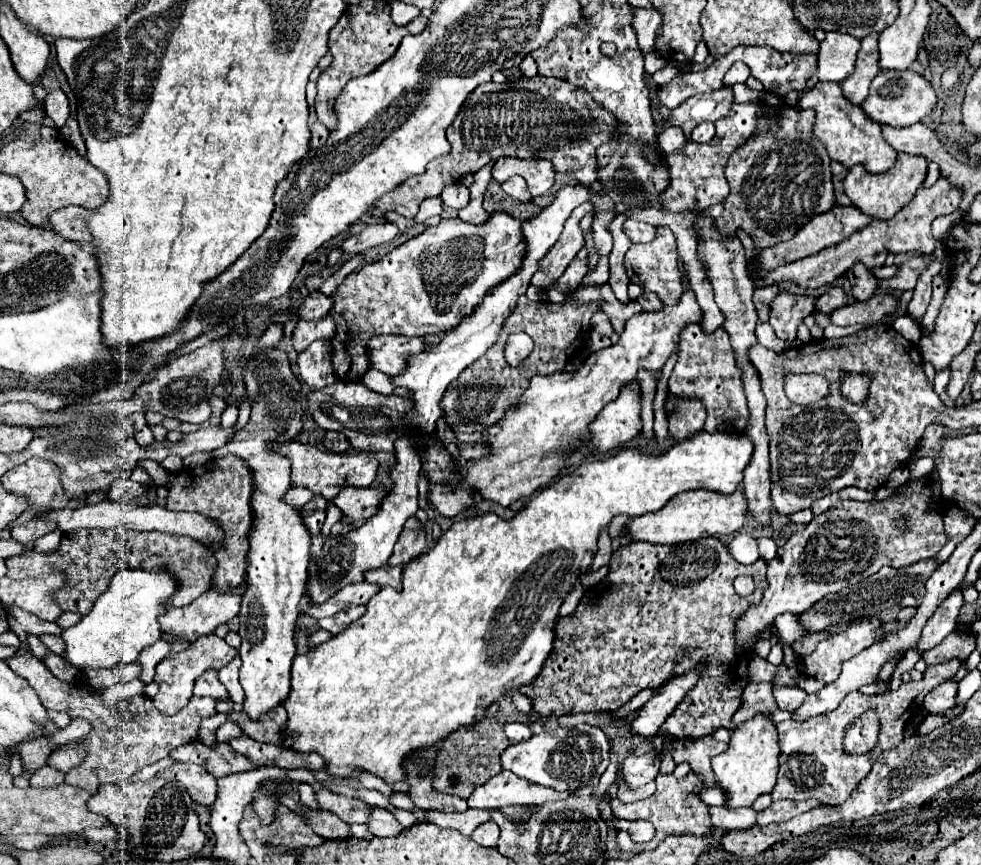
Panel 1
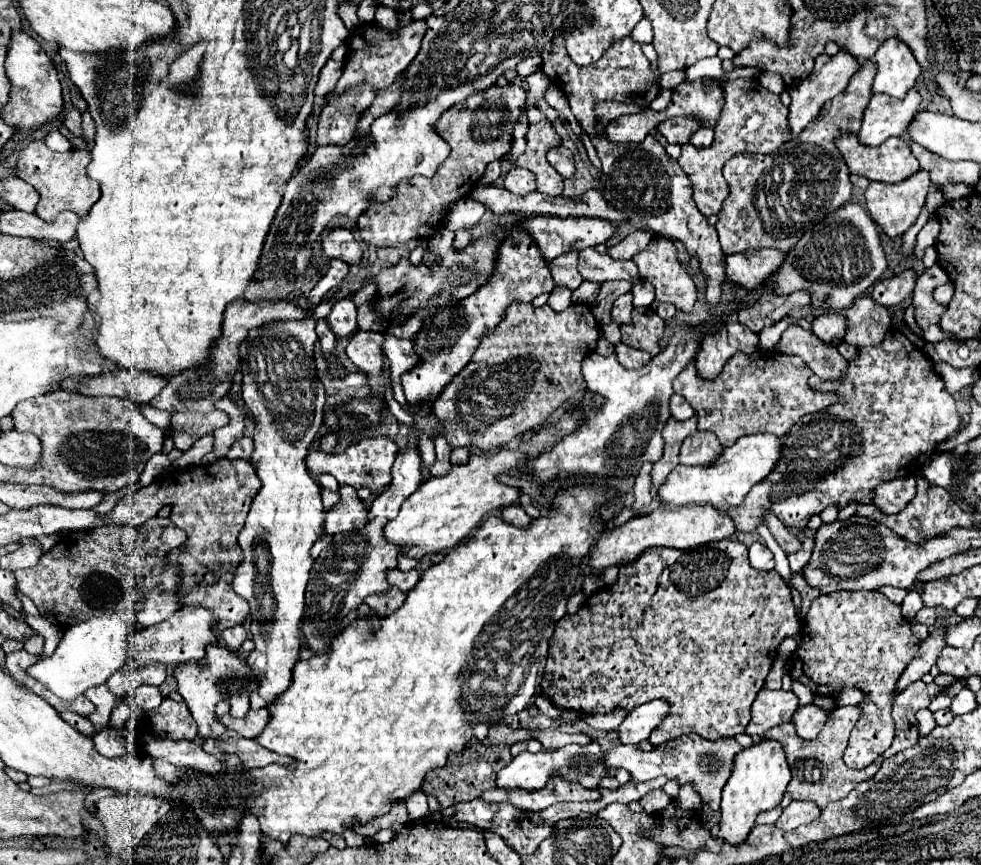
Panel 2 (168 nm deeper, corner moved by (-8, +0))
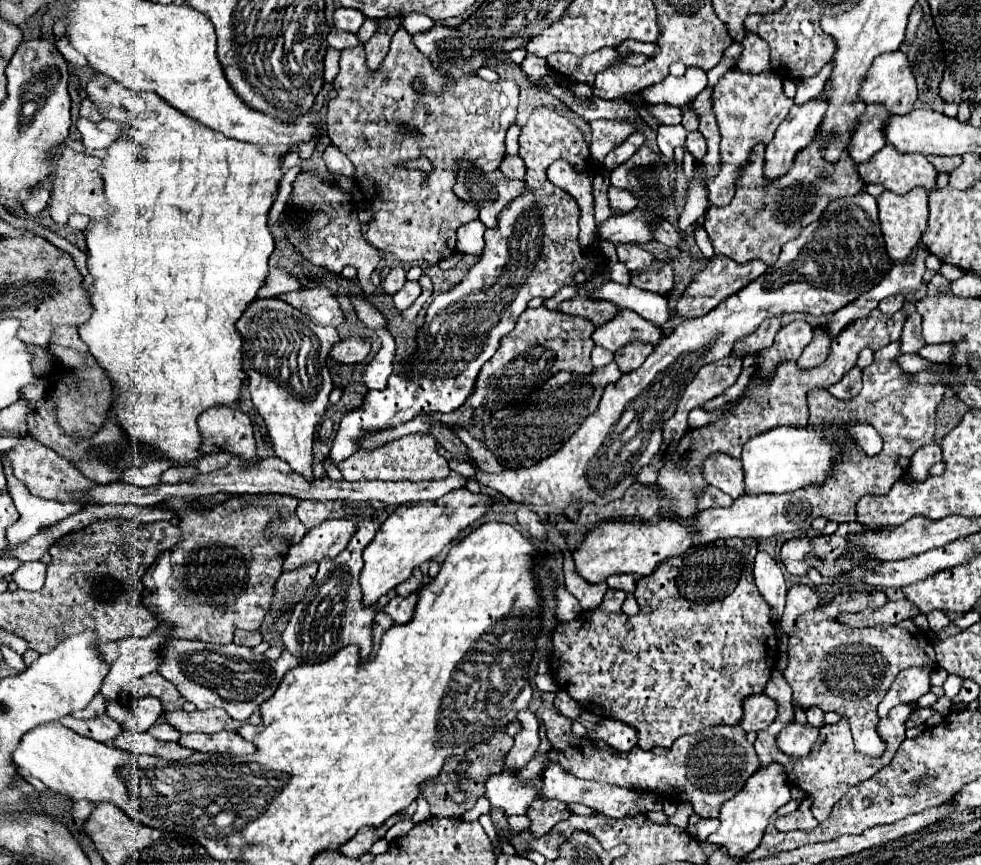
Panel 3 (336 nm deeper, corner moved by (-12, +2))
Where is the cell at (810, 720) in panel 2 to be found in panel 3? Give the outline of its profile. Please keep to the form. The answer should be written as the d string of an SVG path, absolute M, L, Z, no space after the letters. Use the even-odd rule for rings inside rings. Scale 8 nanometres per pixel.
M788 723L778 733L776 745L788 757L804 757L812 749L816 739L818 739L818 729L816 727L812 727L812 725L802 727L798 723Z

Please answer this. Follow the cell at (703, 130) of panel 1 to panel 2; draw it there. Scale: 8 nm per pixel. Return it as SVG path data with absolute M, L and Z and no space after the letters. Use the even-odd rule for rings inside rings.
M700 127L694 135L692 135L692 145L696 145L696 147L708 147L708 145L712 145L712 141L714 141L714 129L710 129L710 127Z

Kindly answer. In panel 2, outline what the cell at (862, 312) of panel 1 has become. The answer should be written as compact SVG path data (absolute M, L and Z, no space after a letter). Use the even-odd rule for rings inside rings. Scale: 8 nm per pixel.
M826 311L818 315L812 323L812 331L822 339L822 341L832 341L840 343L846 335L846 319L838 311Z

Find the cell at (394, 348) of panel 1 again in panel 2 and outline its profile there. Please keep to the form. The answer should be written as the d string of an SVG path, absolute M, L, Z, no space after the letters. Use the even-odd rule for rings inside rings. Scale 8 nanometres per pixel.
M358 331L348 347L346 355L350 361L364 373L368 375L378 375L384 371L384 333L374 333L374 331Z

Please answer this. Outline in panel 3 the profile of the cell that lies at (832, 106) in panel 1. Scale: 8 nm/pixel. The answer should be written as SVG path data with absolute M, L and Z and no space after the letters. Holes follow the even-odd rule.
M886 145L866 163L858 165L864 185L882 185L884 189L904 195L914 187L932 191L936 187L936 167L918 153L898 153L892 145Z

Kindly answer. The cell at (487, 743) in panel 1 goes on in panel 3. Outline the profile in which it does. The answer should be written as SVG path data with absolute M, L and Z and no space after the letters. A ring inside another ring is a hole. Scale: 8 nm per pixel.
M498 730L488 743L472 747L468 751L470 755L464 753L464 755L448 757L448 761L444 761L444 767L442 767L440 775L420 787L422 797L430 805L430 813L434 817L462 817L466 811L470 811L474 807L476 799L484 793L484 781L490 775L498 775L502 771L504 755L510 751L512 745L514 745L514 738L504 731Z

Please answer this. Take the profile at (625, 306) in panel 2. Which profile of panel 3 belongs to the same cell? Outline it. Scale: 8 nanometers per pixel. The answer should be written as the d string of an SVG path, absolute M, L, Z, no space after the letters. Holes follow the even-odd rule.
M622 309L616 319L598 327L592 335L598 347L604 347L612 353L634 341L656 345L660 337L662 337L662 327L644 321L638 313L632 313L630 309Z

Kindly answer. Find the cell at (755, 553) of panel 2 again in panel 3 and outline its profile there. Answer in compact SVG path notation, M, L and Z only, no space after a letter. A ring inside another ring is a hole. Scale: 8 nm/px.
M758 551L758 555L756 555L754 581L756 581L760 595L764 597L764 601L772 609L772 621L776 621L776 631L780 637L780 653L784 655L786 647L788 647L788 635L780 629L780 619L784 613L788 589L786 589L786 581L784 581L784 573L782 573L780 563L772 555L768 555L766 551Z

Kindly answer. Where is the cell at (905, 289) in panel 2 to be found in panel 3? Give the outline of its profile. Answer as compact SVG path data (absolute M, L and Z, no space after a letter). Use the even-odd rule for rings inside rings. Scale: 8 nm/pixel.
M902 294L888 296L880 301L878 309L885 315L893 315L894 311L899 311L904 305L905 298Z

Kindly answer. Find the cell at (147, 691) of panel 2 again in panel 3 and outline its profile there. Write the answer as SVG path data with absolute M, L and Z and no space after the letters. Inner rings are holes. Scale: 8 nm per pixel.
M144 697L140 703L138 703L138 707L136 707L136 713L138 713L138 729L140 731L146 731L150 725L152 725L152 721L156 721L158 717L160 717L160 713L162 713L162 703L154 697Z

